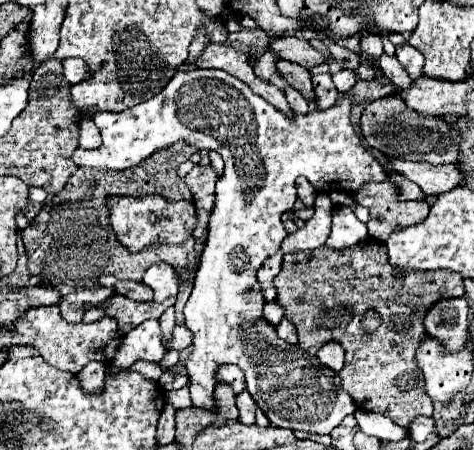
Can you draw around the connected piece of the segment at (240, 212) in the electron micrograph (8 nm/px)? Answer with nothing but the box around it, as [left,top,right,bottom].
[72,68,386,434]

